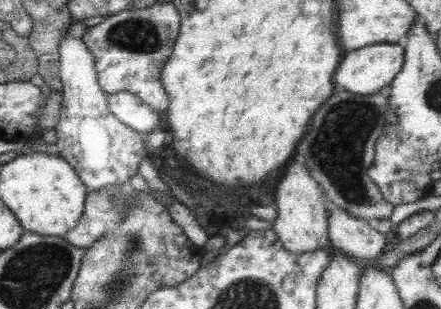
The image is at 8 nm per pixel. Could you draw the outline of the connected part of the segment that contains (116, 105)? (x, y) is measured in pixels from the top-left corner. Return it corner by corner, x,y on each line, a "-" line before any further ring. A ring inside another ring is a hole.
129,92
107,94
107,106
115,118
140,134
151,133
163,124
159,112

